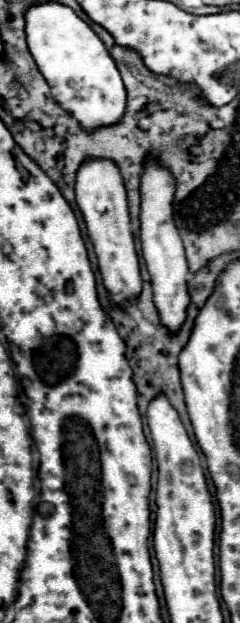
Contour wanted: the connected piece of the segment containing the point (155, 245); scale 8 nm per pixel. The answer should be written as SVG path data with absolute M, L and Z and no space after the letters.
M147 165L147 173L143 173L141 177L141 193L141 243L147 271L151 275L153 301L159 311L159 323L165 325L171 335L175 335L185 323L187 307L191 305L187 291L189 267L185 261L181 237L175 229L175 223L171 221L171 193L175 193L175 181L171 181L171 173L167 173L167 169L159 169L159 165Z

